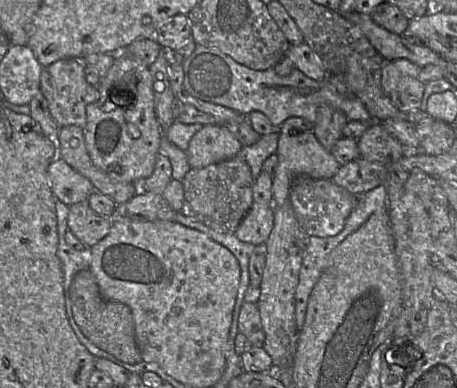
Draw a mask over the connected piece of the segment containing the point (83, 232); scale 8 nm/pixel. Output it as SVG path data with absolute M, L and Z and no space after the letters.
M87 201L69 205L68 227L89 248L107 236L112 219L96 214Z

